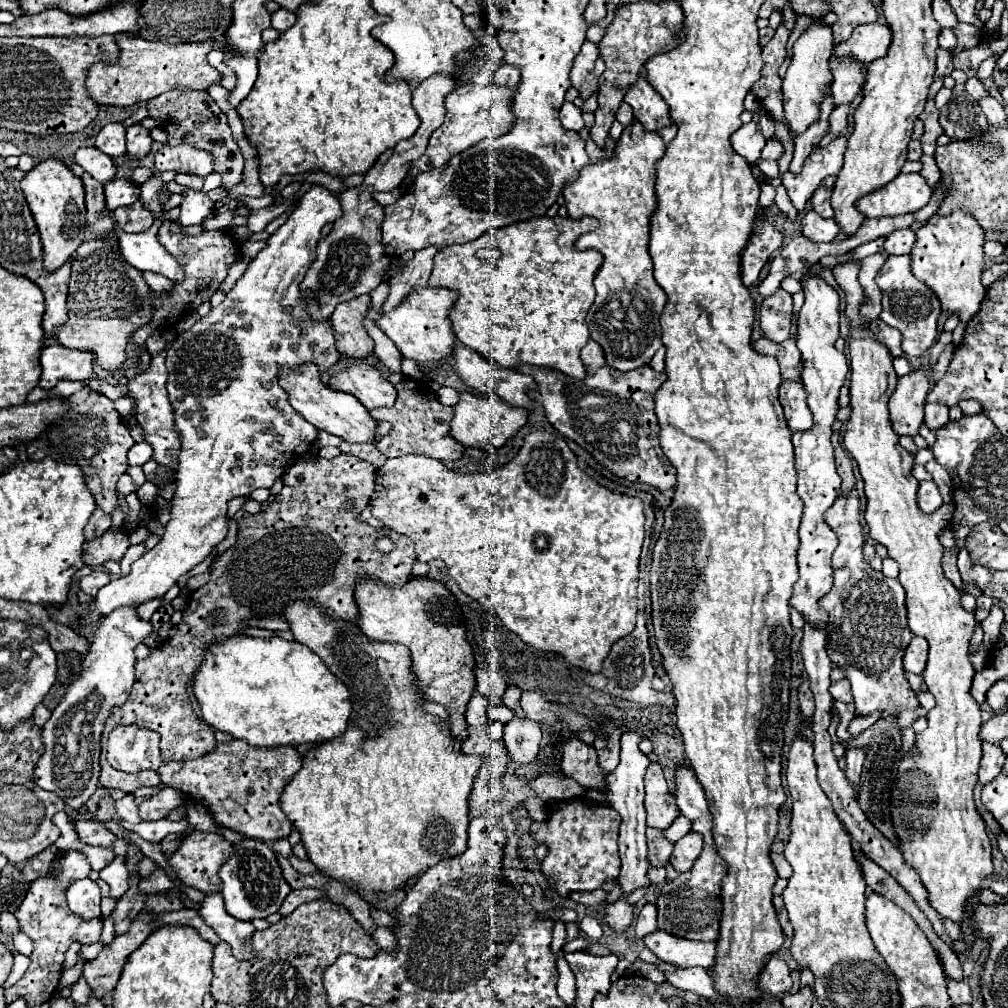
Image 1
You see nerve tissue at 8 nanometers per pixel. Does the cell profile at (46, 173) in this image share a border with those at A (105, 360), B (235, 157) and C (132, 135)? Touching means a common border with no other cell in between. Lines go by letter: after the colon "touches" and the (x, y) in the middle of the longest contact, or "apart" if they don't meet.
A: touches (79, 246)
B: apart
C: apart

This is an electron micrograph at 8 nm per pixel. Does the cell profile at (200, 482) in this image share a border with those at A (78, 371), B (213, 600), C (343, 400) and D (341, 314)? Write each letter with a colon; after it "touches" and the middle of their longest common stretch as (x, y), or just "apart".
A: apart
B: touches (291, 466)
C: touches (287, 392)
D: touches (334, 338)

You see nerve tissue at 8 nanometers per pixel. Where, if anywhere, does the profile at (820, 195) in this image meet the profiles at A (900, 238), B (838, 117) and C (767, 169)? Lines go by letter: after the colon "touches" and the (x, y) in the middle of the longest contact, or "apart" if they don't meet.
A: apart
B: apart
C: apart

